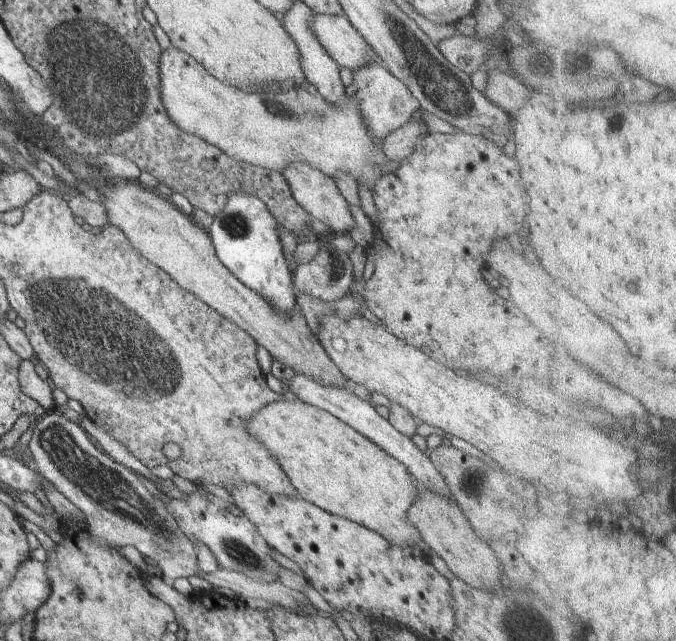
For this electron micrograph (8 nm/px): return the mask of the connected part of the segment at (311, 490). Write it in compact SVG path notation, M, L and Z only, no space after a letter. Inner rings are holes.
M283 399L269 403L256 416L252 416L252 422L248 422L248 428L252 436L268 448L288 476L297 495L303 500L313 503L332 515L346 518L380 534L380 537L396 547L401 547L402 550L414 547L418 548L419 553L426 558L433 555L419 531L408 519L408 510L419 496L417 482L404 464L401 464L397 458L390 457L382 448L359 434L354 428L335 418L330 412L299 399L292 401Z

